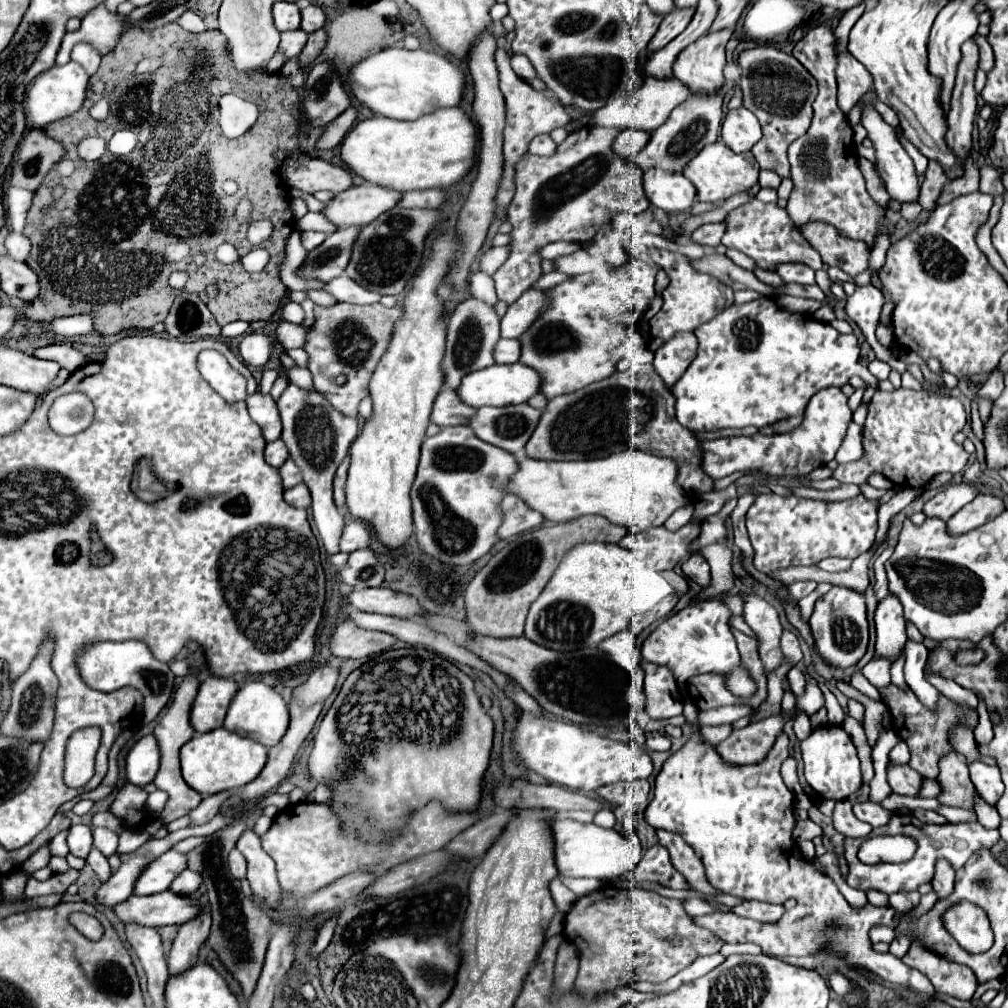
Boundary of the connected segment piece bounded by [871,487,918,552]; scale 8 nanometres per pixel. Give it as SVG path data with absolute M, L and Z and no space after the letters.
M906 487L901 493L896 494L888 502L880 506L875 543L871 547L873 552L884 542L889 529L890 519L914 501L916 493L918 493L917 489Z

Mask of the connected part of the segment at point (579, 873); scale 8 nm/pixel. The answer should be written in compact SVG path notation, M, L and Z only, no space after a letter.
M556 819L552 825L556 841L556 867L564 877L594 877L594 879L616 879L632 871L642 859L640 837L624 837L614 829L604 829L594 823L580 823L572 819Z

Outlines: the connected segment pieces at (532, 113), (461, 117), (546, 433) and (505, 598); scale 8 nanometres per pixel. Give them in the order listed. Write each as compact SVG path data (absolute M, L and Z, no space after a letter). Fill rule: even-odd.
M496 49L496 63L498 63L498 71L500 71L500 89L506 97L506 127L504 127L504 159L506 159L506 171L504 171L504 179L500 185L500 191L496 195L498 201L498 215L496 217L504 217L512 195L514 195L514 169L516 163L522 159L522 155L528 151L530 141L536 135L542 133L550 133L556 127L564 127L572 117L566 113L564 105L558 105L558 101L554 101L550 95L536 91L534 87L530 87L526 81L522 81L520 77L516 77L516 73L510 67L510 55L504 49Z
M460 107L438 109L416 121L372 117L356 123L342 141L342 159L352 173L402 193L432 187L448 189L464 179L474 165L474 155L476 127Z
M642 365L634 375L616 371L608 379L590 383L588 387L558 395L548 401L530 441L526 455L530 459L602 459L612 453L636 447L658 457L670 457L678 463L678 483L690 493L714 491L714 481L702 471L700 441L694 433L676 421L676 399L662 385L662 379L652 365Z
M584 515L568 523L558 523L554 527L542 527L538 531L528 531L518 535L512 543L500 549L470 581L466 587L466 605L468 611L478 611L478 619L474 615L468 621L474 627L482 629L486 637L522 637L524 619L532 605L532 601L540 595L552 573L556 571L562 555L582 543L582 541L602 541L602 543L620 543L626 537L628 529L622 525L610 523L606 517L600 515ZM502 571L502 573L494 573ZM482 617L482 621L480 621Z

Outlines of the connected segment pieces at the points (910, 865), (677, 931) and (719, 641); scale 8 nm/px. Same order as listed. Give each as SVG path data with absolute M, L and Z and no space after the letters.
M894 815L890 819L890 825L876 827L872 829L874 835L910 835L916 839L918 849L910 861L904 863L876 863L876 865L866 865L862 863L856 853L862 845L864 839L844 839L844 857L848 861L848 885L860 891L882 891L886 895L898 893L898 891L916 891L922 883L930 883L934 877L934 863L938 857L946 857L954 869L960 869L976 851L980 849L992 849L1000 841L998 829L984 829L980 823L958 823L958 825L926 825L918 821L914 815Z
M602 885L598 891L580 897L572 911L566 913L564 935L572 945L576 945L580 955L580 971L576 977L576 991L582 997L596 997L600 993L612 991L622 985L630 985L636 981L662 983L690 965L698 955L718 953L724 941L716 937L712 931L694 923L694 917L686 913L682 899L668 899L658 895L656 891L632 887L632 885Z
M700 601L696 605L680 609L676 615L664 619L644 641L642 659L664 665L672 671L678 683L686 683L690 677L700 673L728 673L728 687L734 695L748 697L754 693L754 681L740 667L740 653L732 629L728 627L730 611L718 601Z

